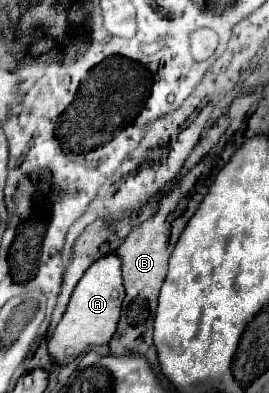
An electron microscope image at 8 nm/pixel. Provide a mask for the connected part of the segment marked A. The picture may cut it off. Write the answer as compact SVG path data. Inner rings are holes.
M107 254L95 260L75 286L67 310L61 322L57 324L53 336L49 338L49 354L55 358L55 362L57 364L73 362L79 354L83 354L83 348L107 344L117 330L123 296L125 288L121 280L121 258L117 254Z

